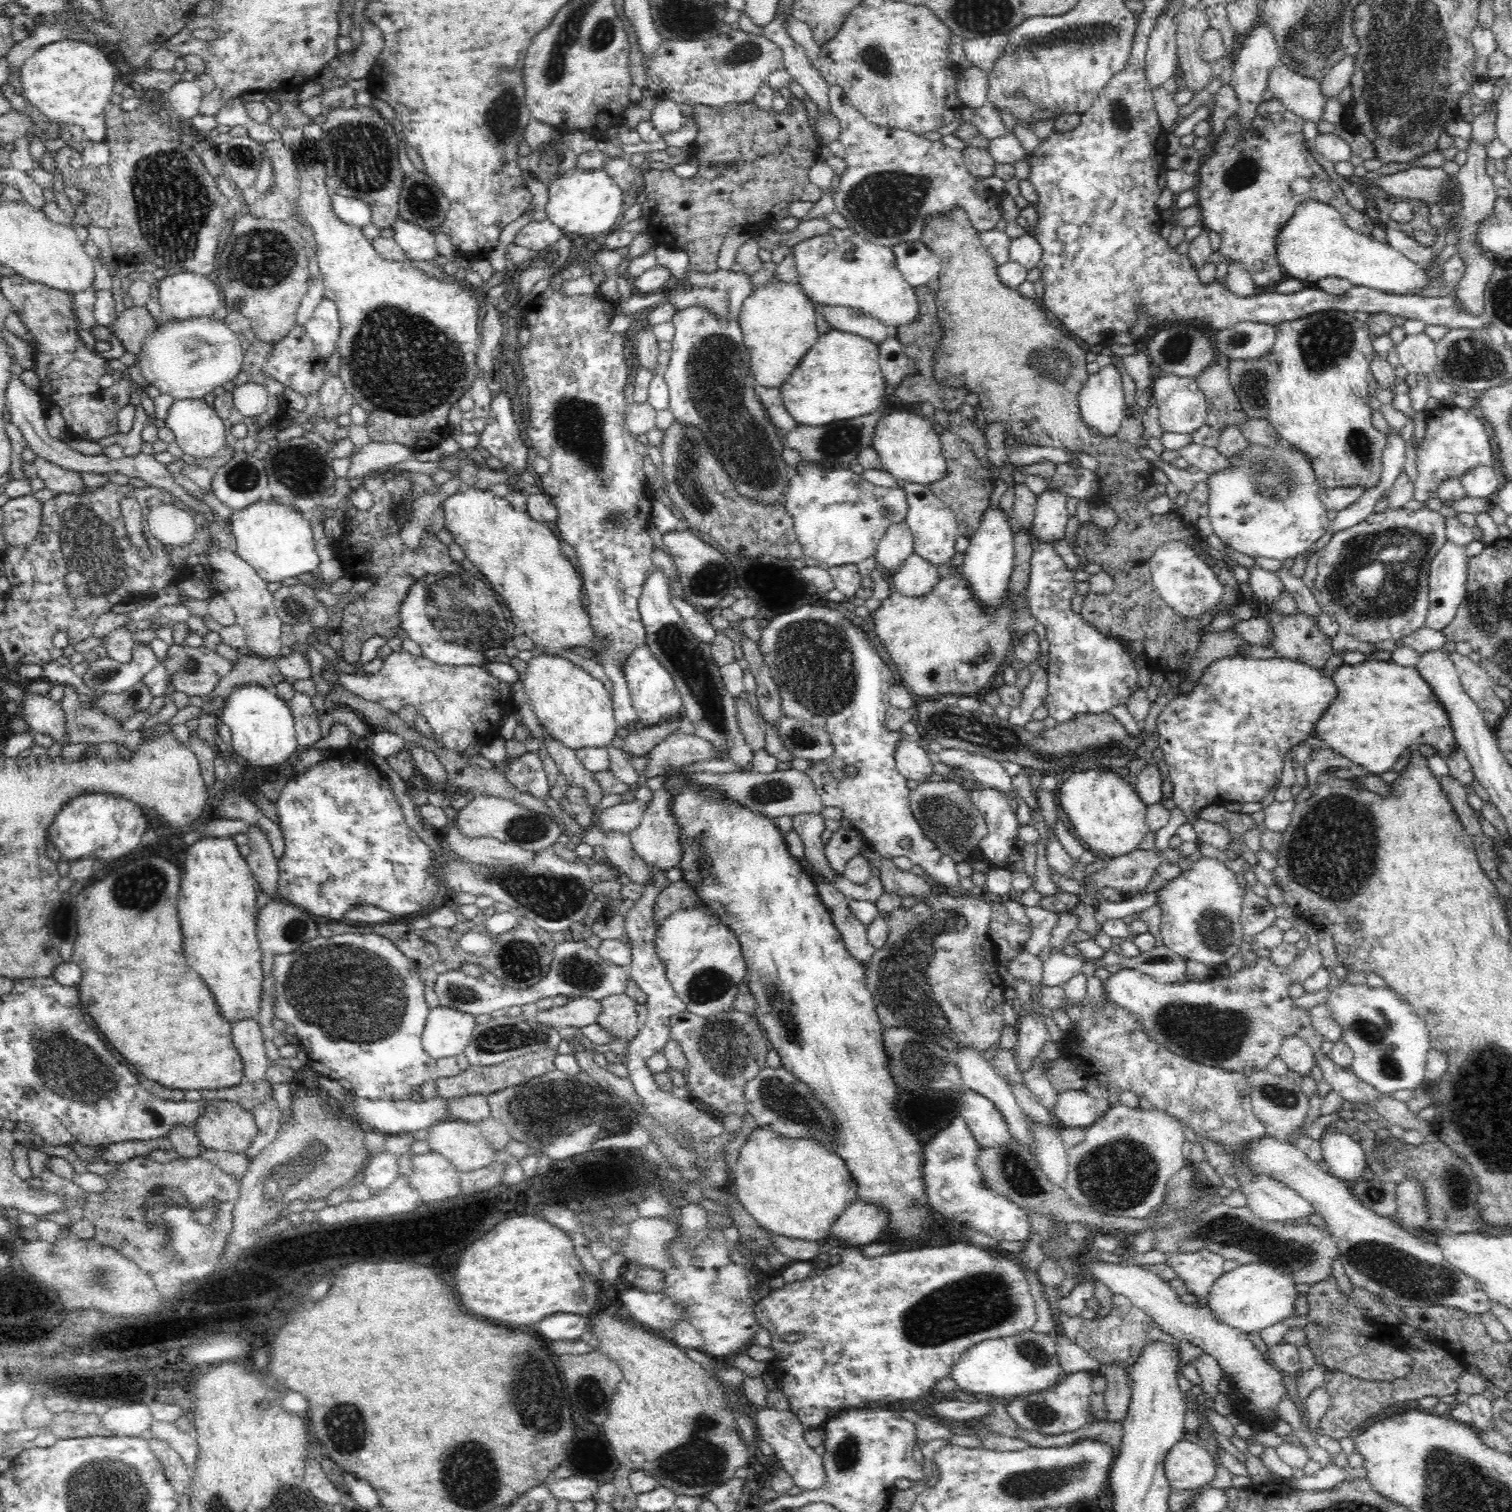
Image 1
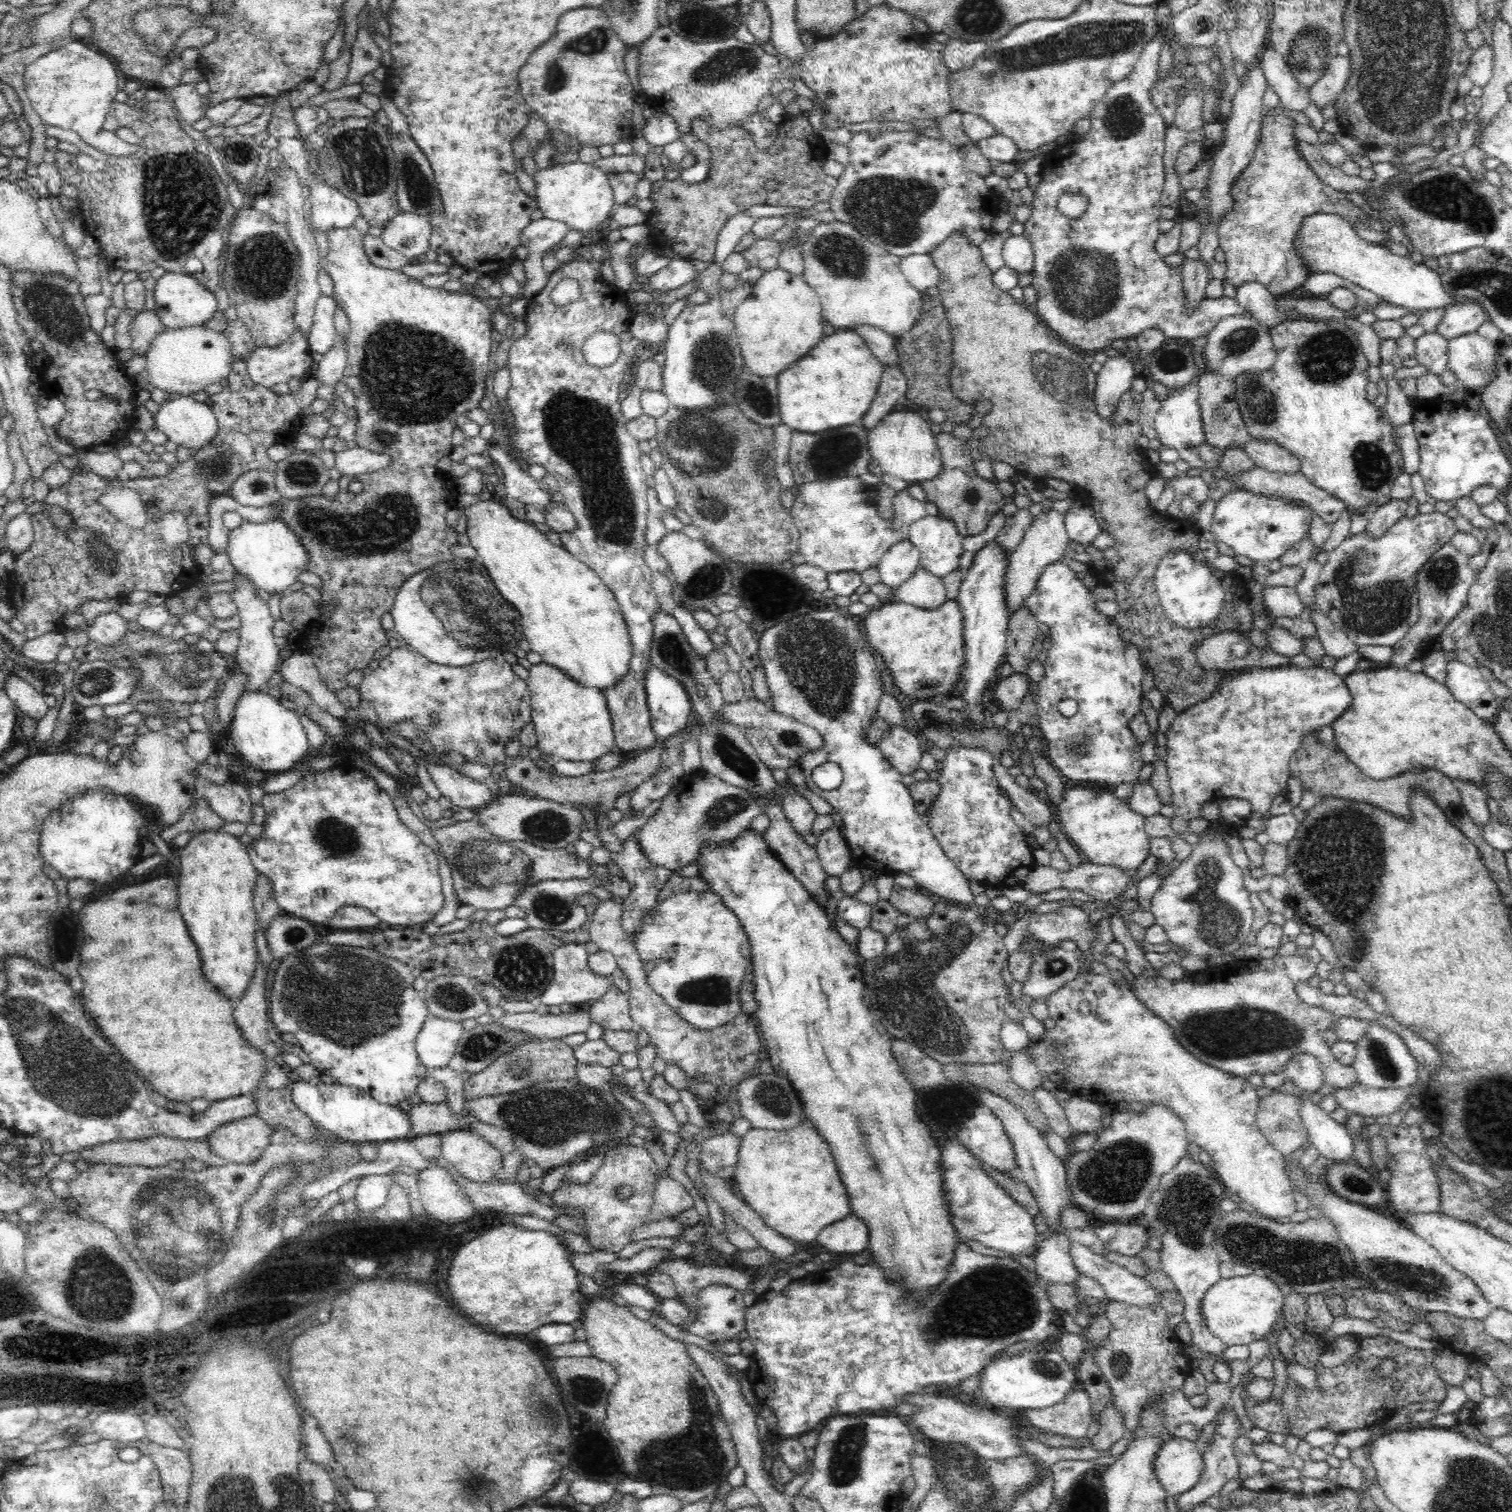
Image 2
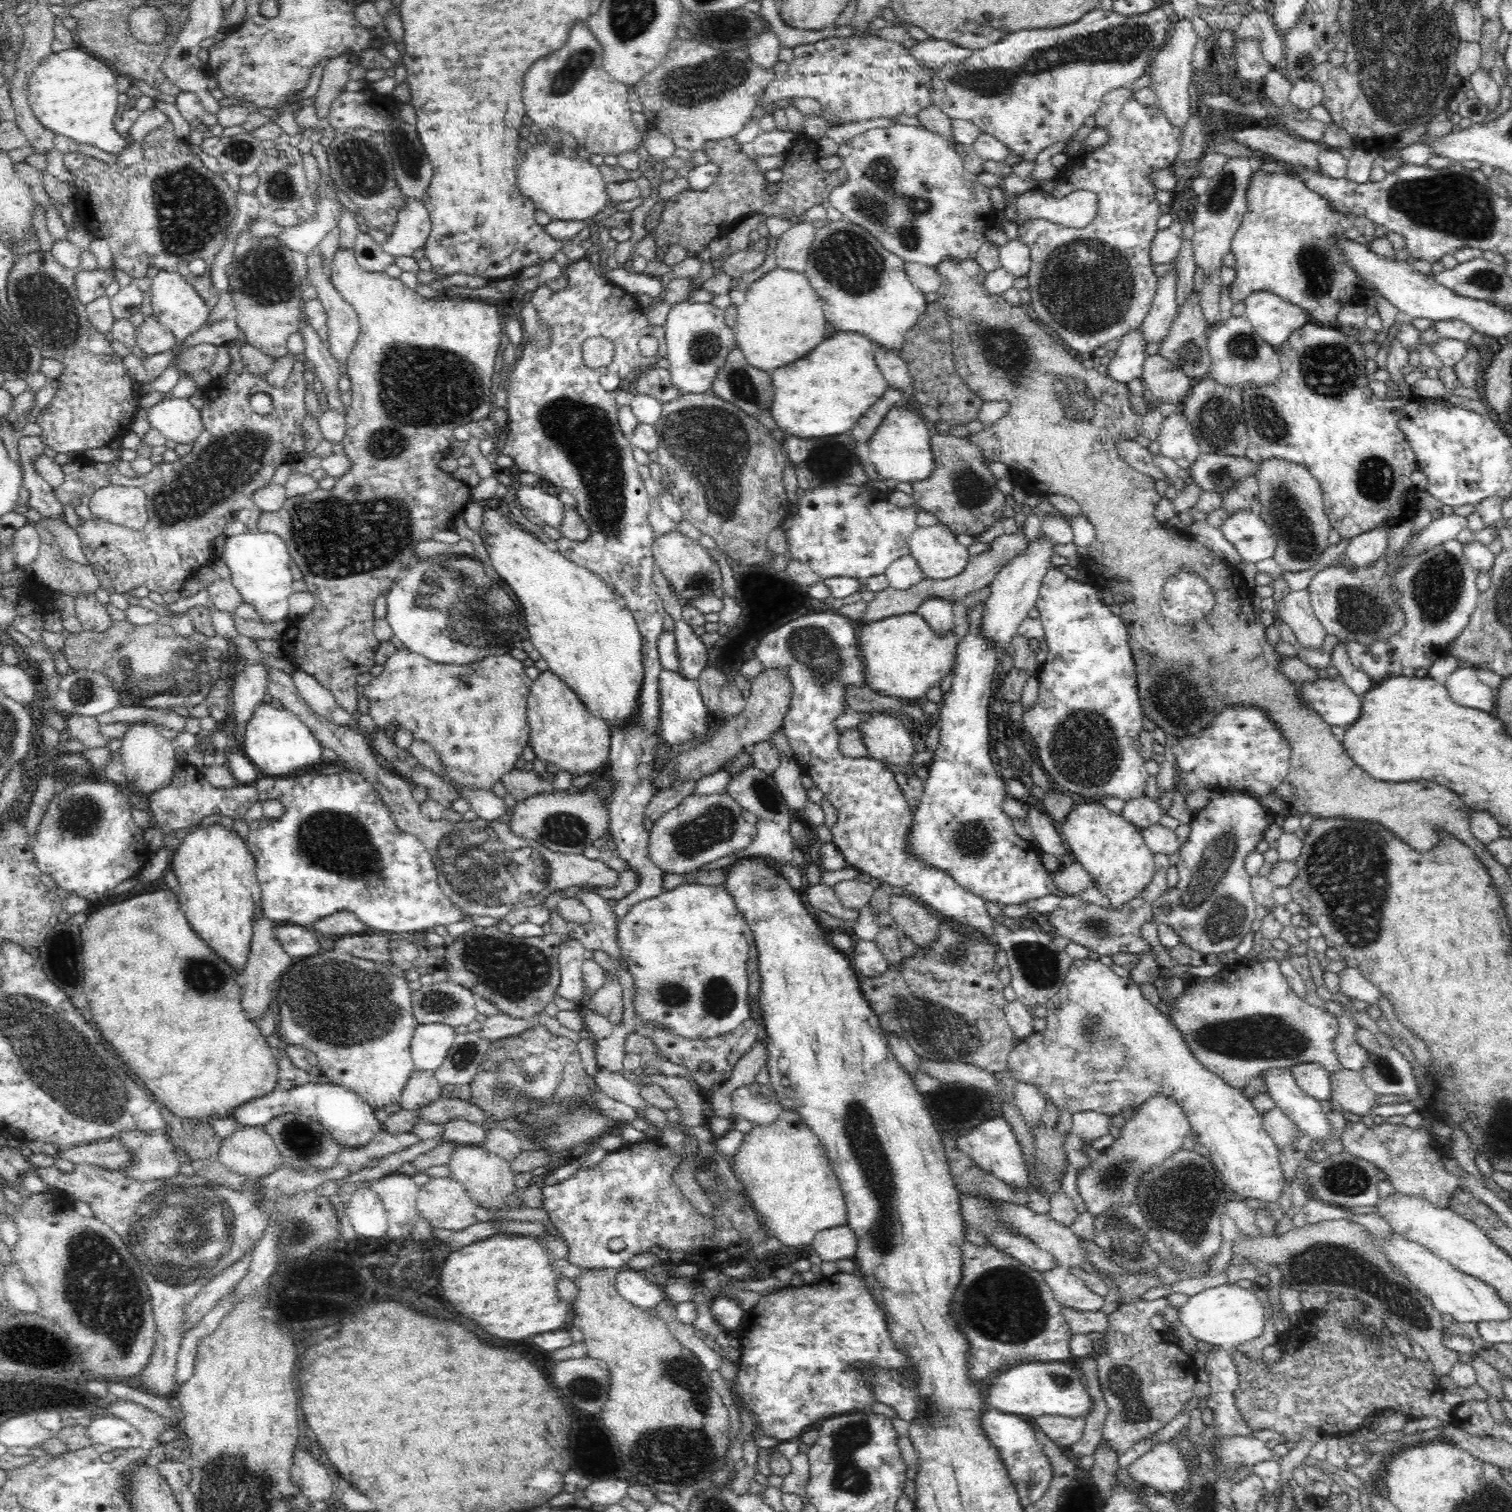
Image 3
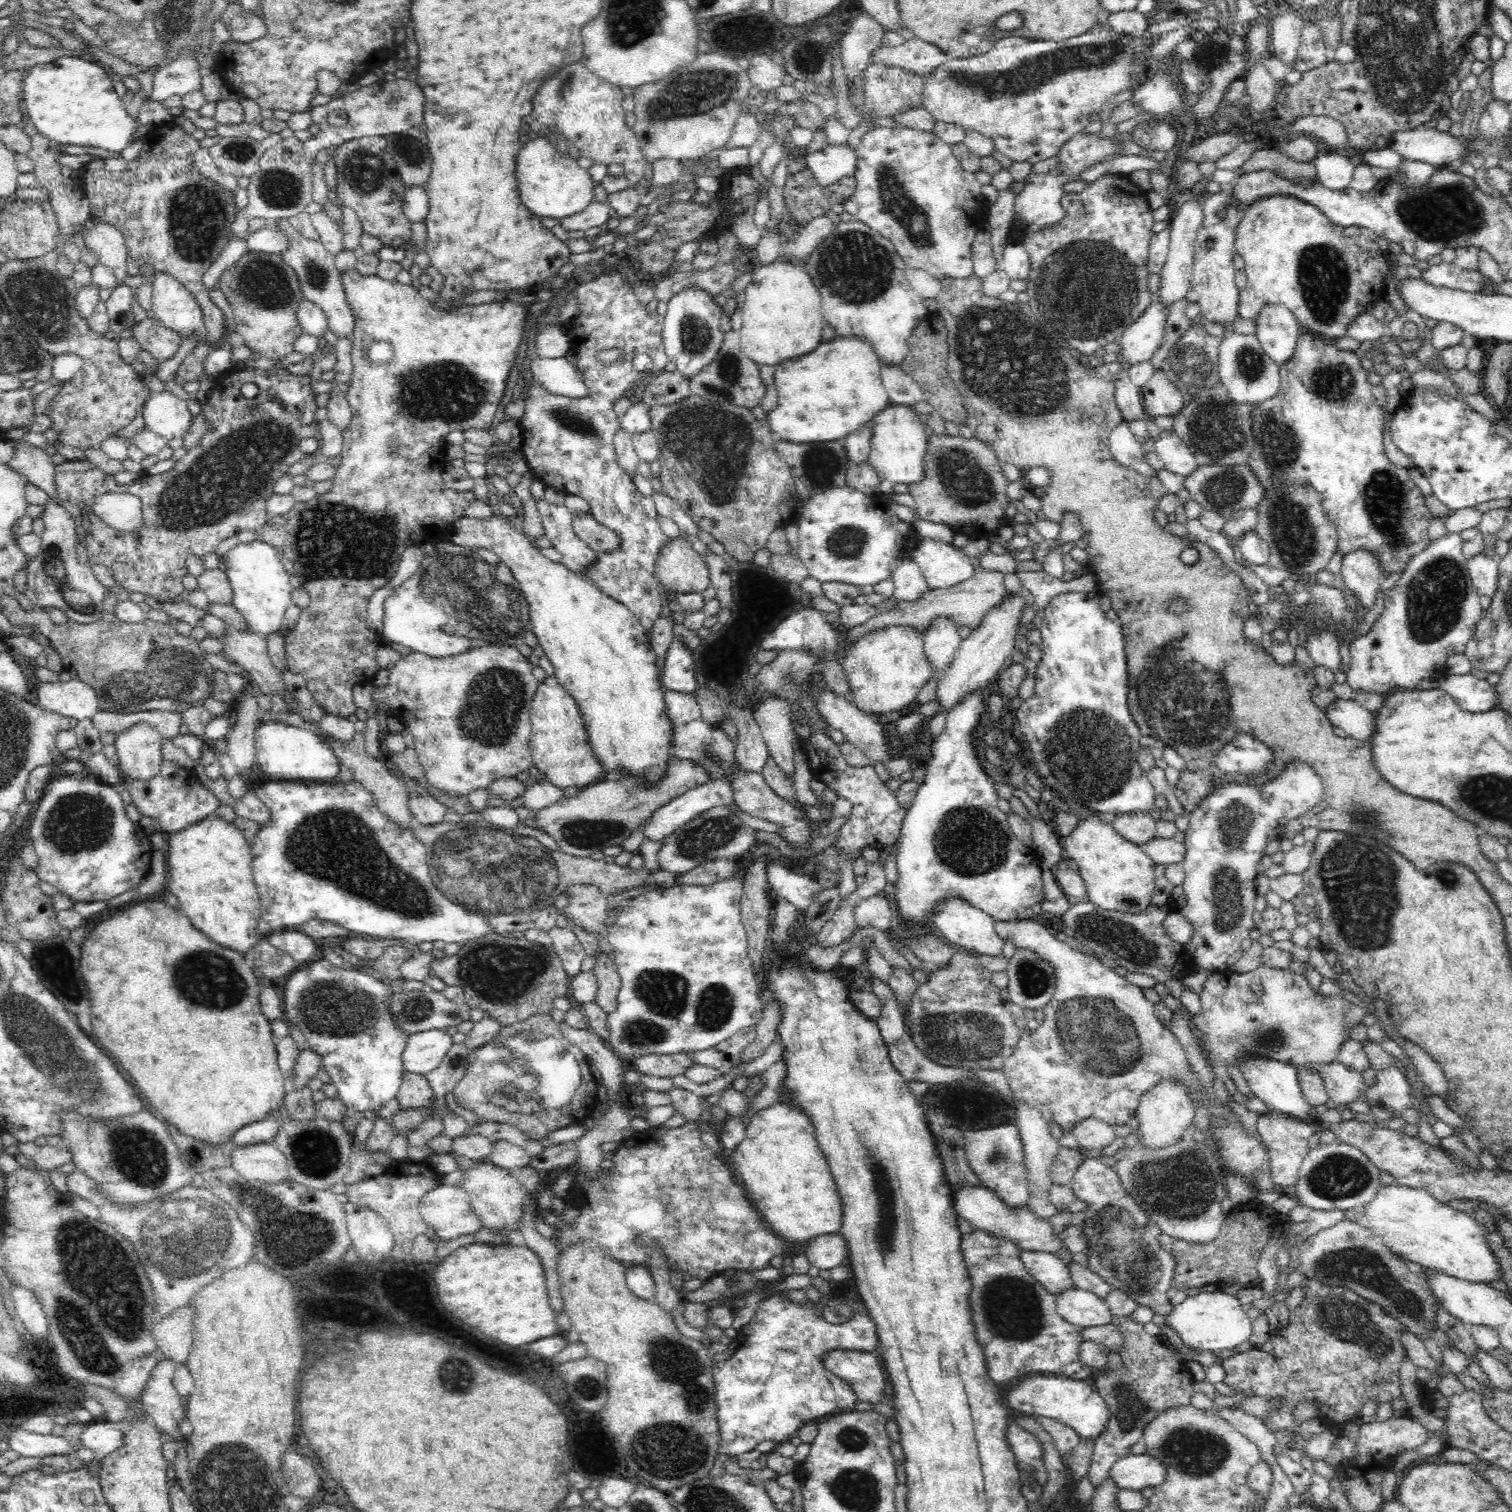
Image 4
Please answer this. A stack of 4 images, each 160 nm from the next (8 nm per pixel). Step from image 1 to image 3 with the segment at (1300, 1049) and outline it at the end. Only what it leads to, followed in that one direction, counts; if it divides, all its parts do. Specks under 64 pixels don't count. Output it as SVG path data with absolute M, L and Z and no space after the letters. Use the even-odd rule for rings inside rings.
M1300 1063L1291 1068L1292 1077L1298 1082L1300 1089L1316 1100L1329 1100L1332 1087L1329 1073L1316 1063Z

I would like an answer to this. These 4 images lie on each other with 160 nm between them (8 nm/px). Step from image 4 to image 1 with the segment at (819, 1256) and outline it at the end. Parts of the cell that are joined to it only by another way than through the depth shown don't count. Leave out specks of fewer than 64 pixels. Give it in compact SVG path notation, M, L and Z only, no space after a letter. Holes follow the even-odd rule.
M856 1199L839 1216L829 1235L844 1240L848 1245L865 1247L878 1242L889 1221L886 1209Z

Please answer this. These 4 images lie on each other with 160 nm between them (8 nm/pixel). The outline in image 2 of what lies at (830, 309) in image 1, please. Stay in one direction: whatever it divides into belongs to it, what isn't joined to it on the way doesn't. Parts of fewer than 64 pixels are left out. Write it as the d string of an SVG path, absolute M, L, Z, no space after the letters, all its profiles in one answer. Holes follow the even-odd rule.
M854 325L850 329L866 341L882 365L899 366L899 354L895 347L895 338L892 335L870 325Z

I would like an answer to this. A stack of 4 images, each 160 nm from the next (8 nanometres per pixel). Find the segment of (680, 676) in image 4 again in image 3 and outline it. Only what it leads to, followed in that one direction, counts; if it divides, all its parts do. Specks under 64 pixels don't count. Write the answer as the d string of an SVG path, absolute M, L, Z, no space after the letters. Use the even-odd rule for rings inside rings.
M684 619L675 622L676 653L680 659L680 675L688 680L696 680L708 662L708 646Z

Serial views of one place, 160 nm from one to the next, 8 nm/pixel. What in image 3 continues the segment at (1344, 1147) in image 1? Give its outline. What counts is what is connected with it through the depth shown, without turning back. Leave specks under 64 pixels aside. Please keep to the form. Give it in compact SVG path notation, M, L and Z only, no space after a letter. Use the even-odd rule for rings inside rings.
M1288 1068L1273 1069L1263 1073L1269 1094L1278 1108L1296 1124L1311 1140L1326 1144L1332 1136L1332 1126L1327 1113L1320 1107L1320 1101L1304 1093Z

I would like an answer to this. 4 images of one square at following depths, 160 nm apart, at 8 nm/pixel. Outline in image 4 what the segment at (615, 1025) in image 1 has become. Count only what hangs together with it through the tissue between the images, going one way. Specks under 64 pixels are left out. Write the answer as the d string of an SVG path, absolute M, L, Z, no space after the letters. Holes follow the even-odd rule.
M600 953L596 958L595 967L592 972L596 974L598 990L594 1002L600 1006L605 1013L612 1013L618 1007L618 994L621 979L614 960L606 953Z

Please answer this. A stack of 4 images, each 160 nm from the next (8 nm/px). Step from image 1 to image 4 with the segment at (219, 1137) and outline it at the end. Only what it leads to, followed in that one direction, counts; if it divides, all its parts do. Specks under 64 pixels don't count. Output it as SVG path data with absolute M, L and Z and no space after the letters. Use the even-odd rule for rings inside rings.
M270 1140L237 1145L231 1152L231 1166L246 1180L277 1183L289 1178L287 1158Z

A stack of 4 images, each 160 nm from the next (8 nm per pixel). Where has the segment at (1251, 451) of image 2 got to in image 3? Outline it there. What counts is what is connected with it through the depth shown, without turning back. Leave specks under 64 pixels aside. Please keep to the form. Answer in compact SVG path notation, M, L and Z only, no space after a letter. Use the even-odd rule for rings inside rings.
M1264 460L1257 464L1261 520L1273 530L1276 550L1273 559L1285 571L1298 572L1314 566L1328 547L1332 530L1324 507L1324 493L1318 481L1300 464L1286 460Z

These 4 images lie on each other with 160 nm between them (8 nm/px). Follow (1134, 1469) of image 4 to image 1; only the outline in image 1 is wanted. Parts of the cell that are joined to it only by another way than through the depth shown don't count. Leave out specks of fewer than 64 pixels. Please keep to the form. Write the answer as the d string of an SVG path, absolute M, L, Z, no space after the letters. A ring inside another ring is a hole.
M1185 1439L1170 1448L1164 1465L1172 1491L1192 1492L1210 1486L1219 1466L1203 1446Z

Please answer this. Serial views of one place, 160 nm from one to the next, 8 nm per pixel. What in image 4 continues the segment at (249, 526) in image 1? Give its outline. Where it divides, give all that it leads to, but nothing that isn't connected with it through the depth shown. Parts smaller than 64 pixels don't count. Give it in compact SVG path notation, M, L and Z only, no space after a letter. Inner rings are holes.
M254 540L249 544L240 542L227 552L225 573L233 589L233 604L248 623L248 631L266 635L280 631L284 620L284 613L293 604L293 587L290 584L290 575L280 560L280 550L262 542Z

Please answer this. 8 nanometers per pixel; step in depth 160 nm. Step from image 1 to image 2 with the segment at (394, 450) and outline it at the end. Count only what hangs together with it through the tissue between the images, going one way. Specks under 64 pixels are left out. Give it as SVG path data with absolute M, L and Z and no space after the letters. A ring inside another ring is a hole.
M355 448L344 450L335 454L335 468L343 477L353 477L367 474L373 471L381 471L391 464L390 453L376 453L366 448Z

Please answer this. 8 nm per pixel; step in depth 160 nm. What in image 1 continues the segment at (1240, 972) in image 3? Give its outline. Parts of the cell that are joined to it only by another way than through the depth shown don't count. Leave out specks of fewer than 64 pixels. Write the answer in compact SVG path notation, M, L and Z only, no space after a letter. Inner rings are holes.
M1309 944L1306 950L1296 958L1296 961L1284 969L1276 967L1270 958L1258 958L1254 966L1242 968L1239 972L1223 978L1218 970L1208 982L1194 982L1186 978L1186 972L1179 983L1158 983L1152 977L1134 969L1124 968L1116 972L1103 982L1104 997L1114 1003L1116 1007L1126 1009L1138 1017L1146 1034L1158 1044L1166 1047L1170 1052L1184 1056L1194 1062L1222 1068L1229 1072L1242 1073L1246 1069L1266 1069L1267 1064L1279 1055L1281 1042L1289 1036L1296 1035L1304 1039L1313 1050L1316 1062L1323 1073L1323 1079L1338 1093L1343 1100L1350 1102L1374 1102L1382 1098L1384 1093L1374 1089L1374 1086L1359 1080L1350 1069L1344 1069L1334 1064L1330 1056L1324 1055L1320 1044L1324 1036L1312 1025L1310 1009L1299 1009L1294 1005L1294 999L1289 996L1289 987L1293 983L1303 983L1324 967L1322 954L1317 944Z

